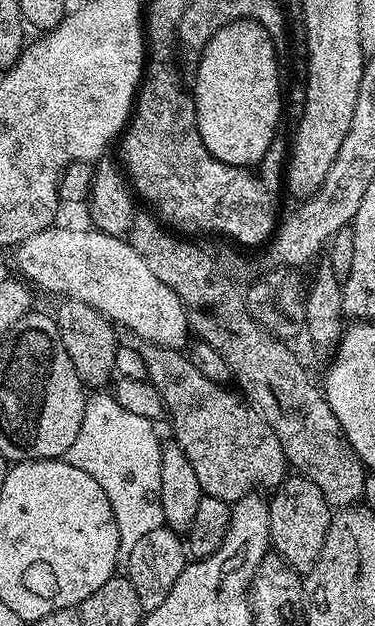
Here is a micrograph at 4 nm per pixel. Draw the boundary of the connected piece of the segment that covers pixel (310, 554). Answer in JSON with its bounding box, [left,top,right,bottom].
[269,476,333,571]

